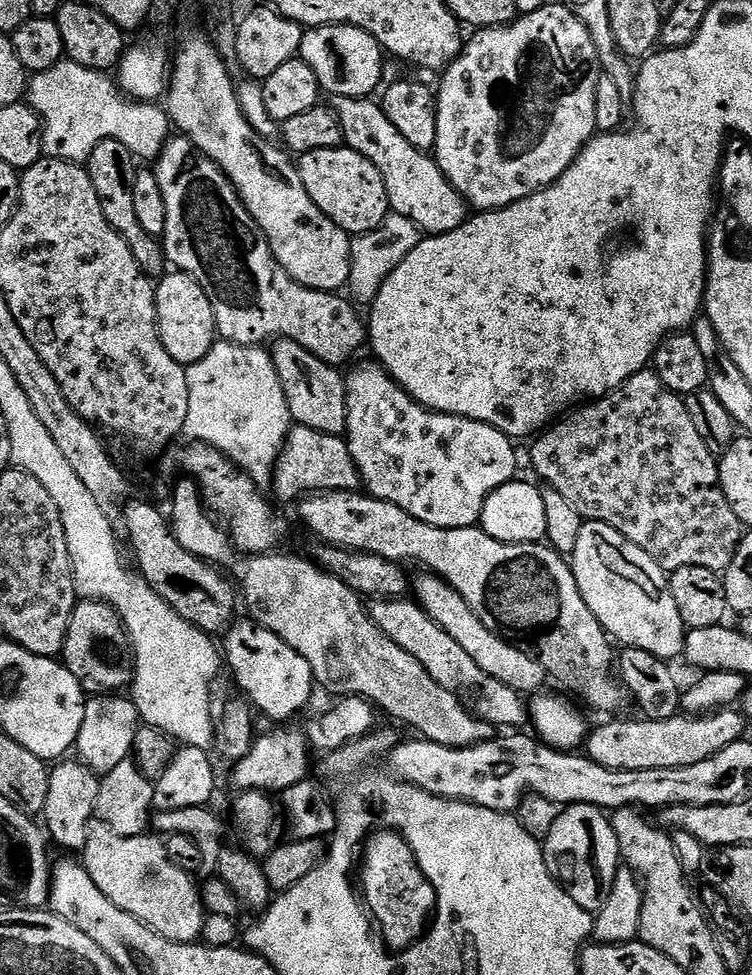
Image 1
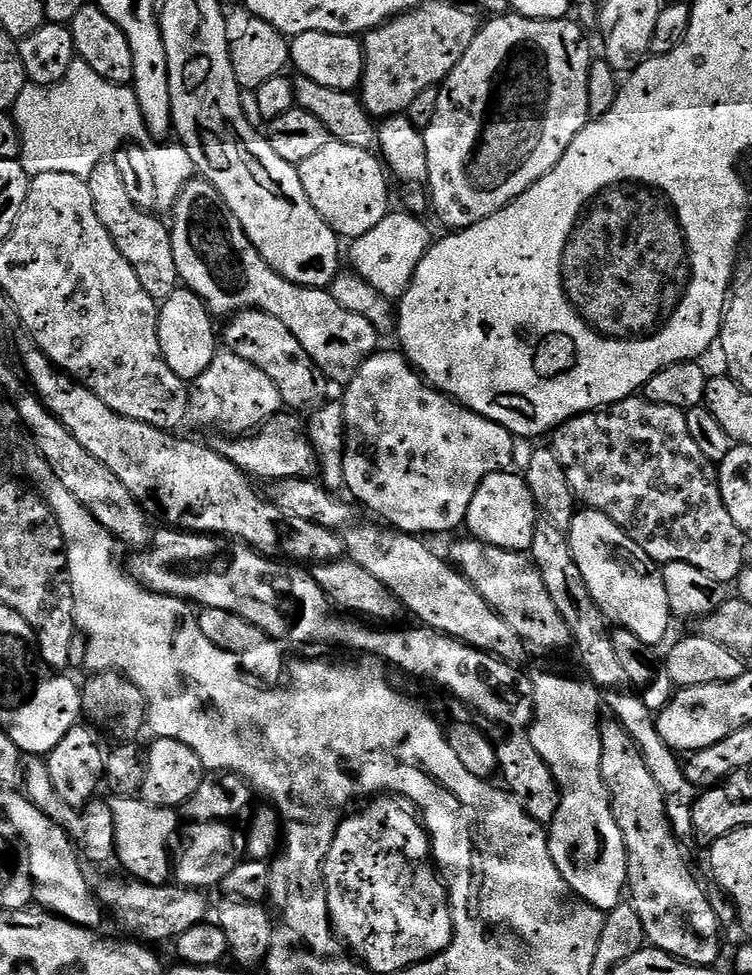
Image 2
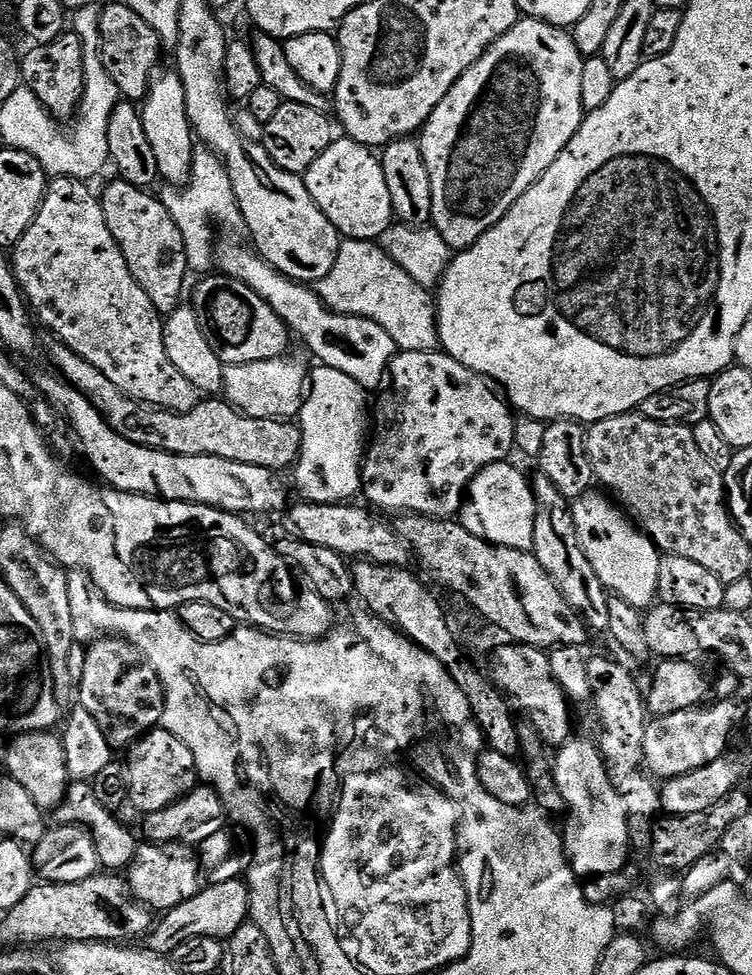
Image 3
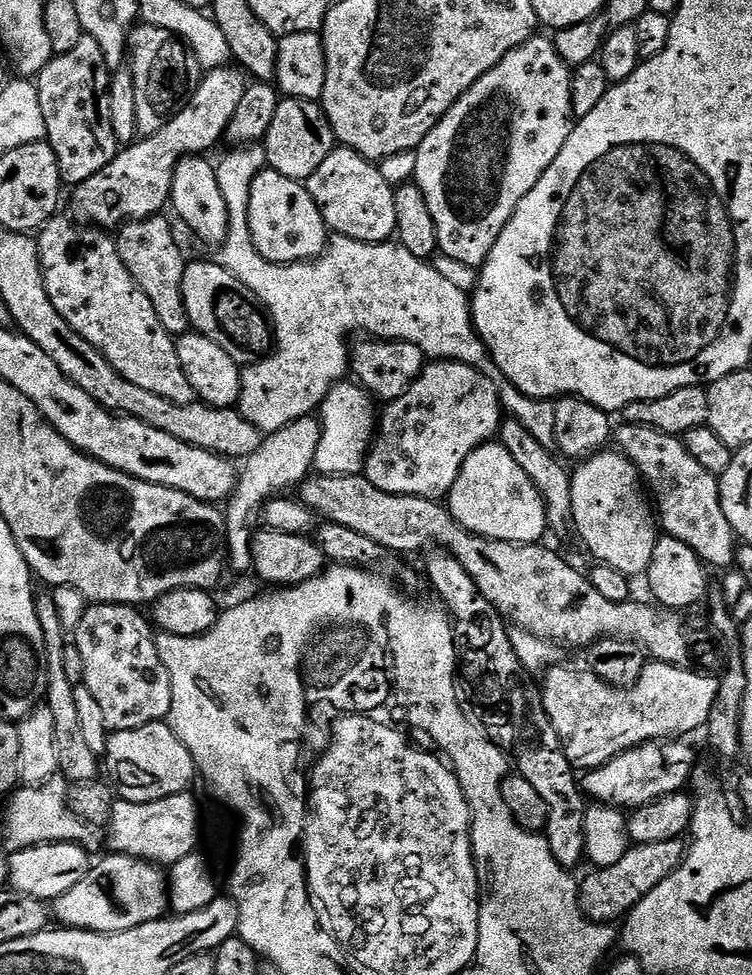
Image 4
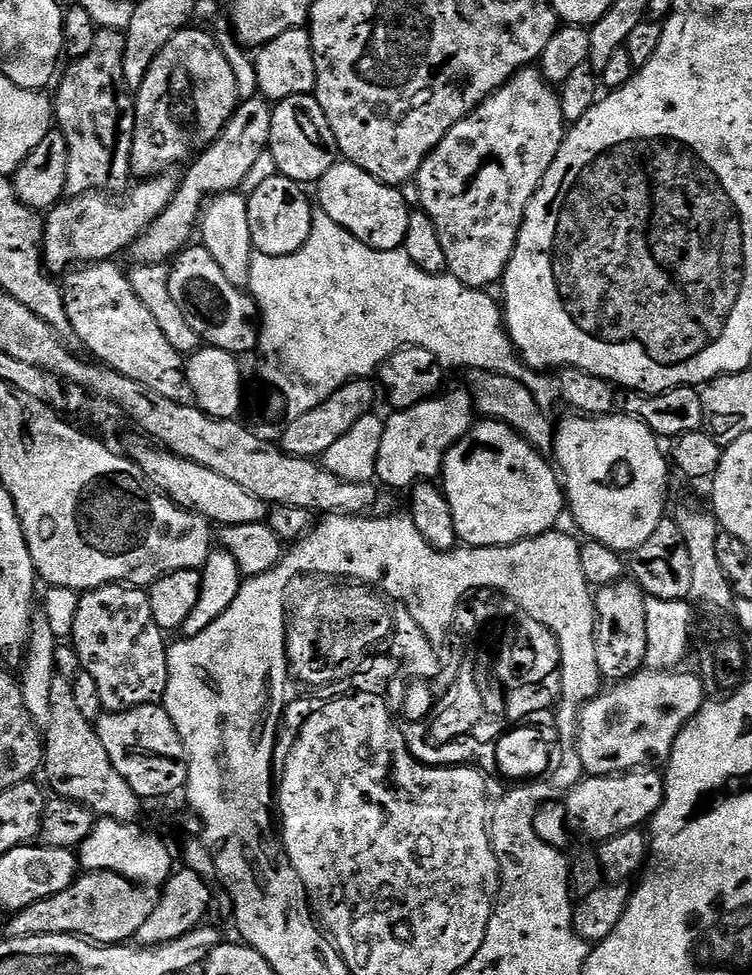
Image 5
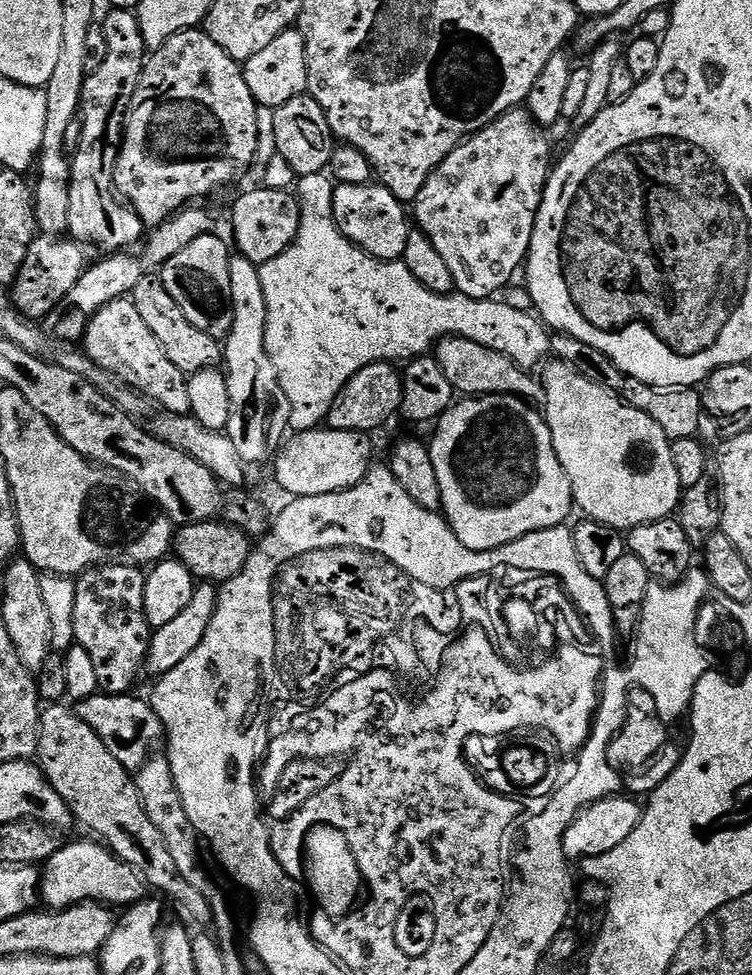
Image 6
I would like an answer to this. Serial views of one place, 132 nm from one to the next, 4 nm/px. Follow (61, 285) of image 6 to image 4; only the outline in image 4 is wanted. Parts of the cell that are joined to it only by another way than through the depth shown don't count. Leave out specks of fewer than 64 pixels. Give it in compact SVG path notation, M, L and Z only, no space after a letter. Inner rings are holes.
M225 66L205 71L187 104L173 120L158 134L145 136L135 142L121 147L115 158L106 166L106 170L98 170L94 178L86 178L86 182L75 185L72 196L72 208L75 219L81 224L95 226L101 230L116 230L129 220L145 220L151 216L159 216L169 207L174 186L174 170L178 162L185 156L204 156L221 139L225 139L230 118L234 118L234 110L238 110L238 102L242 102L242 94L246 94L250 80L239 67Z

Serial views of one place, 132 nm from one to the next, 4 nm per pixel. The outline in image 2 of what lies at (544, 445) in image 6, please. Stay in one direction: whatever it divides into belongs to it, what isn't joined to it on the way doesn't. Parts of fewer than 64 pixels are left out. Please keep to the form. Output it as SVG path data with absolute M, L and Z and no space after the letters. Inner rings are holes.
M515 471L491 472L478 486L474 502L470 502L466 528L477 540L505 548L507 552L527 553L534 542L538 523L538 509L523 475ZM516 474L516 476L515 476Z

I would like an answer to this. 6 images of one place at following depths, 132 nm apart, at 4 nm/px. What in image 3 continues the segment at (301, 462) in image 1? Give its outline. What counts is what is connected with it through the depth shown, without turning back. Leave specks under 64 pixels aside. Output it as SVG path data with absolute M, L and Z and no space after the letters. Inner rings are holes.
M52 338L49 339L48 356L52 359L52 364L62 380L76 388L94 407L98 409L101 416L108 425L122 438L134 442L138 446L146 446L150 450L162 450L175 456L213 456L214 458L226 458L230 462L242 462L246 466L266 466L273 470L291 469L300 457L300 429L295 423L286 420L271 420L270 418L254 418L246 416L243 412L233 408L224 398L204 398L201 399L194 410L185 412L171 412L165 408L154 408L150 404L141 404L138 400L131 400L102 370L90 366L86 358L74 354L70 346L66 346L62 341Z

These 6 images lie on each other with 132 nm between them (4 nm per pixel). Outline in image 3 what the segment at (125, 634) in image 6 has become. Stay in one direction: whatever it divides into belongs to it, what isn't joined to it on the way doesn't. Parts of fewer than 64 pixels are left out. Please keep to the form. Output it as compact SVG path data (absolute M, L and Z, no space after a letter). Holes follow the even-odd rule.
M109 634L100 637L98 640L93 640L91 644L87 645L86 649L87 652L85 654L84 673L78 683L78 704L85 707L86 710L94 716L94 720L98 722L98 726L101 727L102 733L106 736L106 742L109 743L109 746L111 746L112 749L127 749L129 746L135 744L141 736L145 736L147 732L152 731L153 728L160 724L160 719L164 713L164 687L162 686L162 682L158 678L158 674L154 670L154 666L150 666L150 662L137 650L137 648L134 647L132 643L130 643L129 640L122 640L118 636Z

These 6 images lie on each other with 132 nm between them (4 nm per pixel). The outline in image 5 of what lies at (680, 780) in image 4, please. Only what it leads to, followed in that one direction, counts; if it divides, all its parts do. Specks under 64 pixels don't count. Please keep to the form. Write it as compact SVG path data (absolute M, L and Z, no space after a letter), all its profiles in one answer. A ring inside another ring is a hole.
M639 769L619 776L586 776L566 794L564 805L573 829L578 828L595 842L603 842L645 825L663 801L663 775L653 769Z

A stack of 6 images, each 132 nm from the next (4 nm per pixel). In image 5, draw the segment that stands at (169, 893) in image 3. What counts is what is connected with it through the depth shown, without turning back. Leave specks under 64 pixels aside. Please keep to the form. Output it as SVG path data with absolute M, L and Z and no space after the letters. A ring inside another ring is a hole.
M84 872L77 875L76 881L66 890L46 898L42 902L34 902L22 911L15 913L8 924L7 935L14 936L78 936L91 940L101 946L120 946L131 941L142 930L146 918L156 909L157 901L147 887L138 885L125 876L113 872Z

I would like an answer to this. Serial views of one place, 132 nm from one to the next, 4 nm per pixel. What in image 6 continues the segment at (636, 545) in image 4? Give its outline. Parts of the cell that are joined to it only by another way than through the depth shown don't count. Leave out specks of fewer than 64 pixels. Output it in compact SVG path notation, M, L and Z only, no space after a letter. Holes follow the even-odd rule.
M556 358L551 362L543 365L542 371L539 373L538 379L542 385L542 415L548 421L550 426L550 434L554 442L554 454L558 454L558 462L562 462L562 466L566 470L566 474L572 483L572 495L575 503L584 511L583 515L590 520L597 520L600 524L605 524L617 530L631 530L642 526L643 524L653 524L659 520L667 520L677 511L678 508L678 492L673 486L674 477L668 473L668 467L671 462L671 443L668 436L662 430L662 426L658 426L658 422L654 422L654 418L650 418L645 412L640 412L636 408L632 408L629 404L625 404L623 399L613 389L603 388L590 382L588 378L582 374L578 374L578 370L574 370L570 365L564 363L563 360Z

